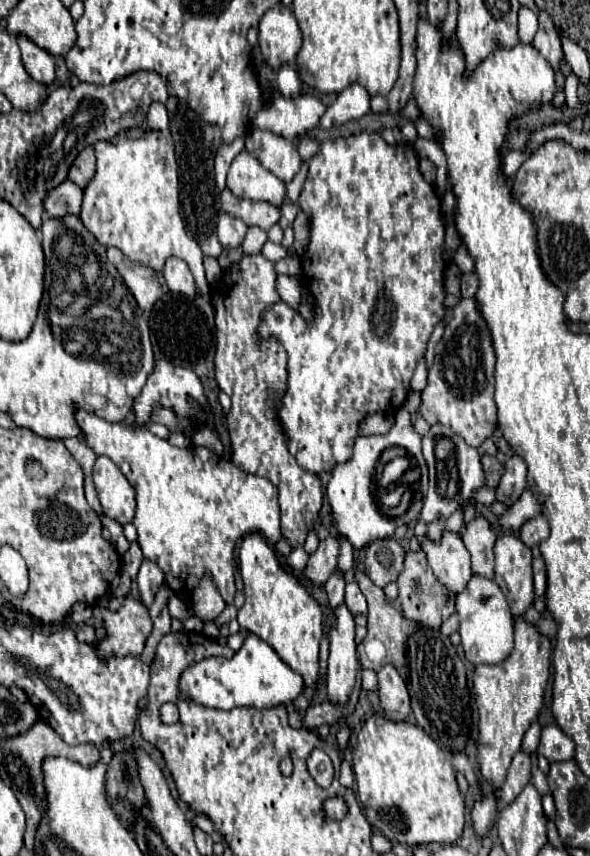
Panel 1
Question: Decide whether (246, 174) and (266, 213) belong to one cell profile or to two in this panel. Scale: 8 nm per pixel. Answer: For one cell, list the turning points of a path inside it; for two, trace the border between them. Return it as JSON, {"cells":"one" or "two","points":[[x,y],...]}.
{"cells":"two","points":[[226,187],[229,190],[231,190],[231,192],[233,192],[235,196],[254,201],[270,202],[271,204],[281,206]]}

